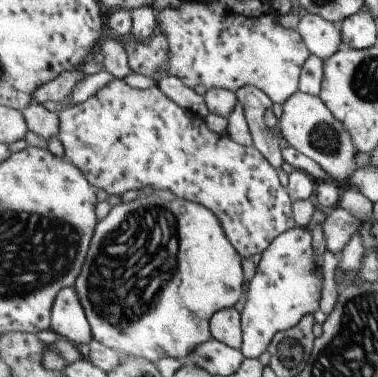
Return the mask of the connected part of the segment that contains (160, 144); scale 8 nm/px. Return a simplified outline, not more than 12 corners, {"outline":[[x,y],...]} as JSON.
{"outline":[[160,91],[57,110],[98,189],[206,205],[244,258],[297,226],[277,167]]}

